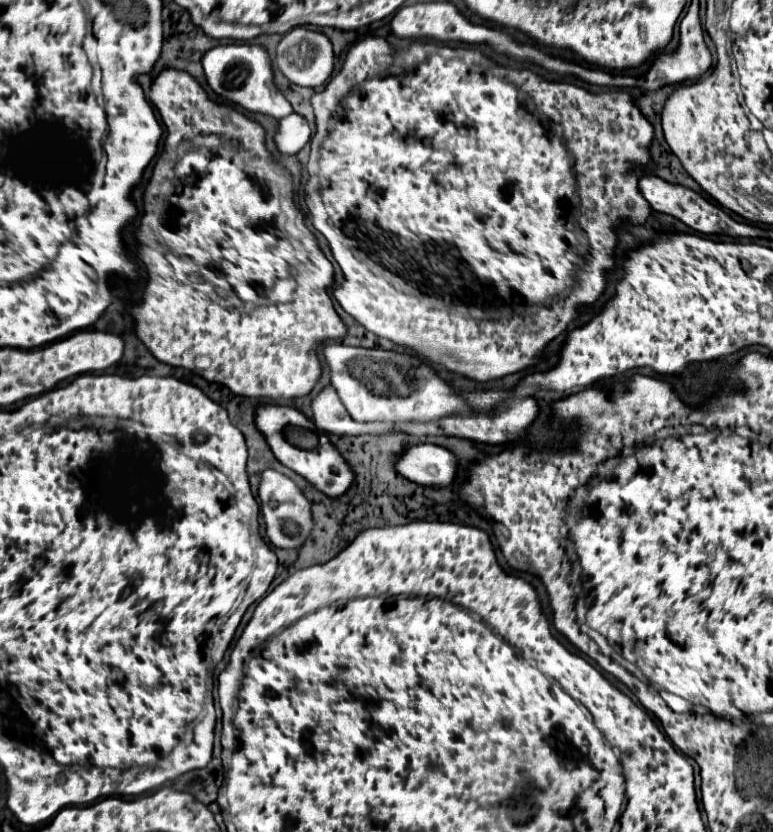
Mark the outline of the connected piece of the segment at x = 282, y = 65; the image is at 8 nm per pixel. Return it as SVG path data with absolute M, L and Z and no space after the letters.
M304 26L292 28L278 44L276 50L276 64L282 70L282 74L298 86L310 86L310 88L320 88L332 74L334 66L334 56L332 56L332 42L328 40L326 34L308 30Z

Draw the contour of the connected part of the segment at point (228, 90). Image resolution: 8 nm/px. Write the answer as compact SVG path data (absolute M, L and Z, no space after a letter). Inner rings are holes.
M260 44L214 46L202 56L202 66L206 72L208 86L224 100L234 102L248 112L262 112L262 114L274 116L276 120L280 120L292 112L290 102L284 98L284 94L274 84L270 56L264 46L260 46Z

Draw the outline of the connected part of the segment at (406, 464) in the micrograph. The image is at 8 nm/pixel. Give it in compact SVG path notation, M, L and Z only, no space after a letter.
M416 444L396 462L398 474L420 486L446 488L458 472L458 458L436 444Z

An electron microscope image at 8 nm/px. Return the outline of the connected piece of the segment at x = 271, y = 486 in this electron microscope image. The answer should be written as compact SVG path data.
M264 470L260 474L260 506L262 506L262 516L266 522L266 536L268 540L282 550L296 550L300 548L306 538L310 536L310 530L314 528L312 522L312 512L310 512L310 502L302 494L302 490L284 474L276 470Z

